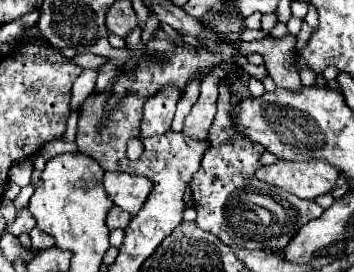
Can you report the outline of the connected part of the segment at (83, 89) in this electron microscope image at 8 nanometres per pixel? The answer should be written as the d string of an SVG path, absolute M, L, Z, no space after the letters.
M83 70L83 74L75 80L73 86L73 98L71 98L71 108L79 108L83 104L83 98L87 98L87 94L91 94L95 90L95 82L97 82L97 70Z

